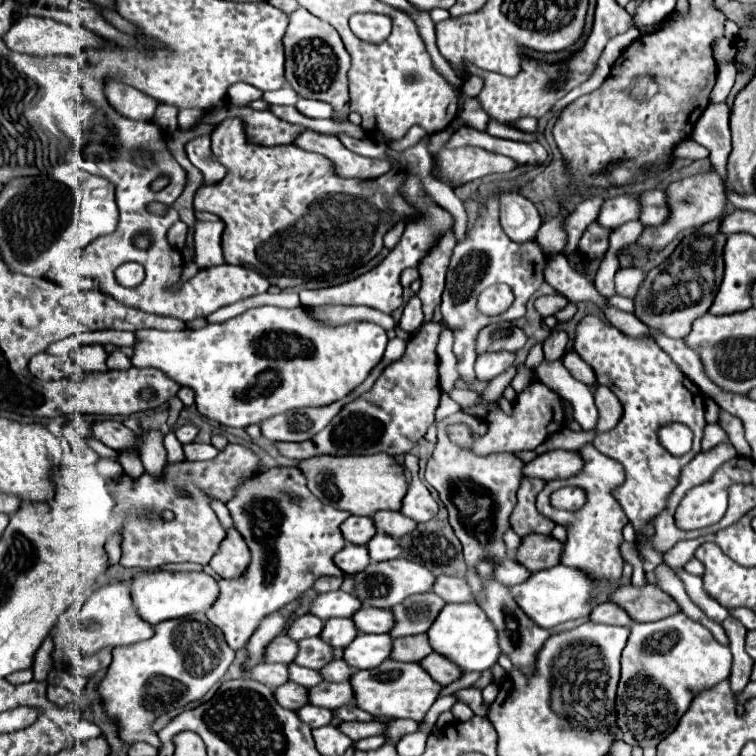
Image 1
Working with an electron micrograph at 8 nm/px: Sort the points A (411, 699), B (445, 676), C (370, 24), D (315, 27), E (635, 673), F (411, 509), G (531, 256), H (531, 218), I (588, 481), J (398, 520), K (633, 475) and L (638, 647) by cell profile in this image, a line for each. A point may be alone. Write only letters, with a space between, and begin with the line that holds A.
A
B
C
D
E L
F
G
H
I
J
K

